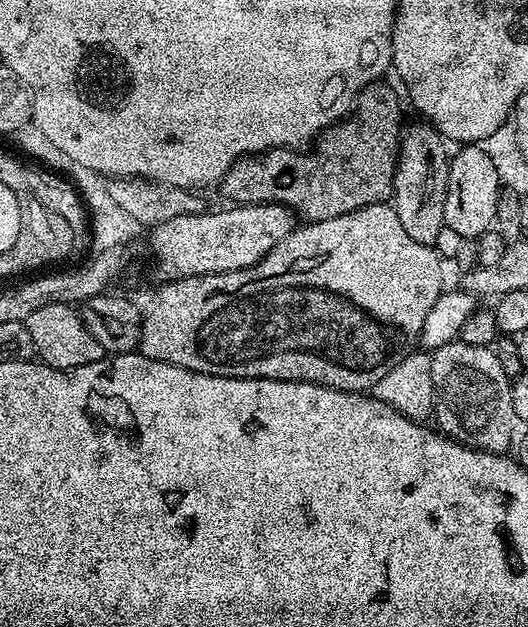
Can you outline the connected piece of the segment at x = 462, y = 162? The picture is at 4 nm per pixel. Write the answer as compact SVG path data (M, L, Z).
M466 144L452 153L447 174L446 205L444 227L455 230L463 238L480 238L484 232L495 224L496 206L503 193L501 172L497 164L484 152L484 147L477 144Z

